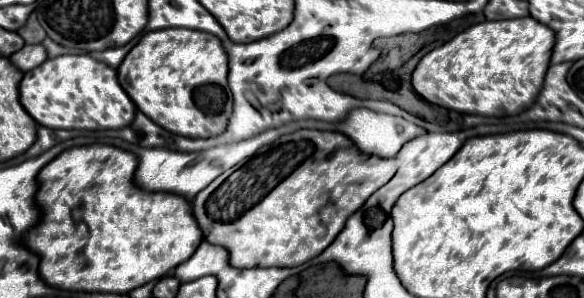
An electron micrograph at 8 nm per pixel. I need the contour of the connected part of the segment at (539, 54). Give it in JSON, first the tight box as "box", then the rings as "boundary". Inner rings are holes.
{"box":[413,16,555,116],"boundary":[[[531,16],[481,22],[469,26],[447,44],[421,58],[413,72],[413,88],[427,102],[481,116],[519,114],[535,102],[543,86],[555,34]]]}

